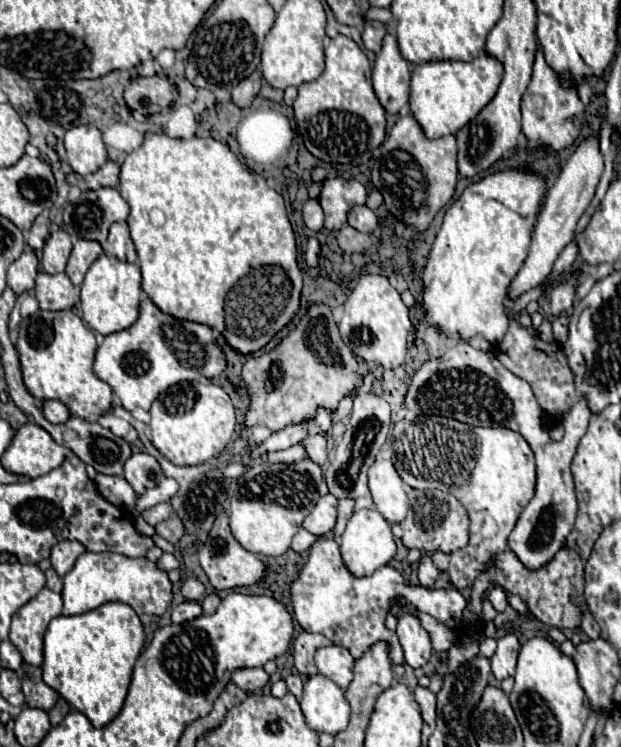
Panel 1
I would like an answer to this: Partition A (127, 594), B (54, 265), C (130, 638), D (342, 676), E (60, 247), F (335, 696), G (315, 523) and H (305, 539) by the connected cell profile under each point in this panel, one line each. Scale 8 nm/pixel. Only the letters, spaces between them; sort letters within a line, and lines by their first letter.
A
B E
C
D
F
G
H

